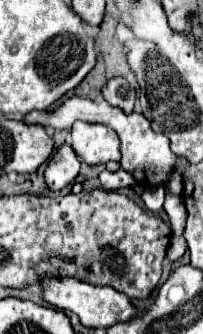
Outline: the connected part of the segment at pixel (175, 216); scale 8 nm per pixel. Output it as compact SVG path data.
M167 195L167 197L165 197L165 207L163 207L163 209L165 209L167 217L169 217L171 233L179 237L184 231L187 219L187 210L183 199L181 199L179 195Z

